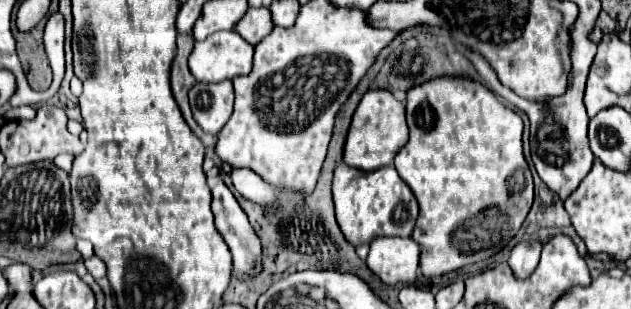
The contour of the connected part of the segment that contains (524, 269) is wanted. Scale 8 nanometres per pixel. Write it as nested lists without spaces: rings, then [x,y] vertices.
[[[518,242],[512,248],[508,264],[516,278],[528,278],[534,272],[540,260],[540,250],[542,250],[540,242]]]

